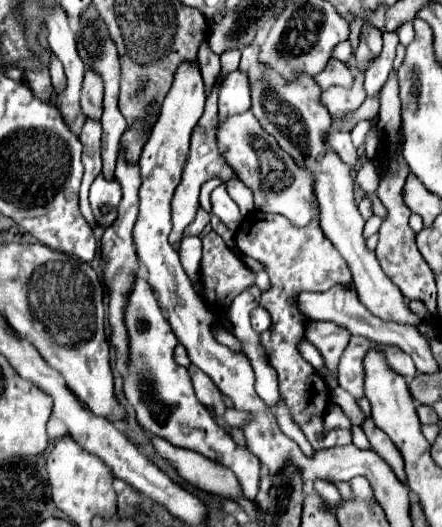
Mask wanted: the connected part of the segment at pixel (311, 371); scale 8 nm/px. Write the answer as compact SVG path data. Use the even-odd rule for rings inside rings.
M255 210L245 216L241 226L237 228L235 242L245 256L251 256L265 264L265 270L269 272L271 288L263 292L261 306L271 312L273 324L267 332L261 334L261 344L265 346L271 366L279 374L279 390L295 422L301 426L315 450L349 444L349 430L323 430L323 412L329 402L329 390L325 390L325 386L321 384L321 378L317 376L315 368L311 368L311 364L307 364L297 352L297 344L305 338L305 316L299 314L293 302L299 292L325 292L335 284L351 282L347 262L335 250L333 242L327 240L327 236L323 234L319 218L313 218L313 222L309 222L307 226L293 226L285 216ZM319 434L323 434L323 438L319 438Z

